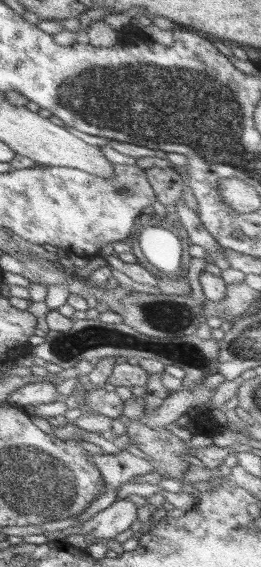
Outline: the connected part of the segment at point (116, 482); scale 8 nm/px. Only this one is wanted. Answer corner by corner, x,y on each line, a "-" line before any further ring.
127,450
120,454
91,454
89,460
100,472
104,480
106,492
100,494
92,504
90,504
84,513
78,516
78,526
88,522
90,517
96,515
99,511
110,507
118,497
118,490
122,485
130,483
133,478
141,478
145,473
153,471
151,463
148,460
134,456

